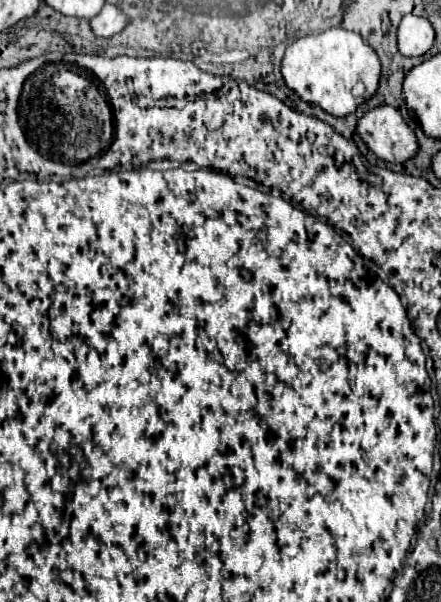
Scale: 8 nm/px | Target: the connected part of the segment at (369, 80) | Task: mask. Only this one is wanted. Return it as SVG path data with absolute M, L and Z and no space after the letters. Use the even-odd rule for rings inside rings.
M332 27L318 35L306 35L296 39L286 47L280 73L288 89L292 89L302 101L320 105L326 113L334 117L346 117L356 111L356 107L376 93L380 77L380 59L374 49L364 43L364 39L340 27ZM362 83L364 93L354 95L354 85Z

